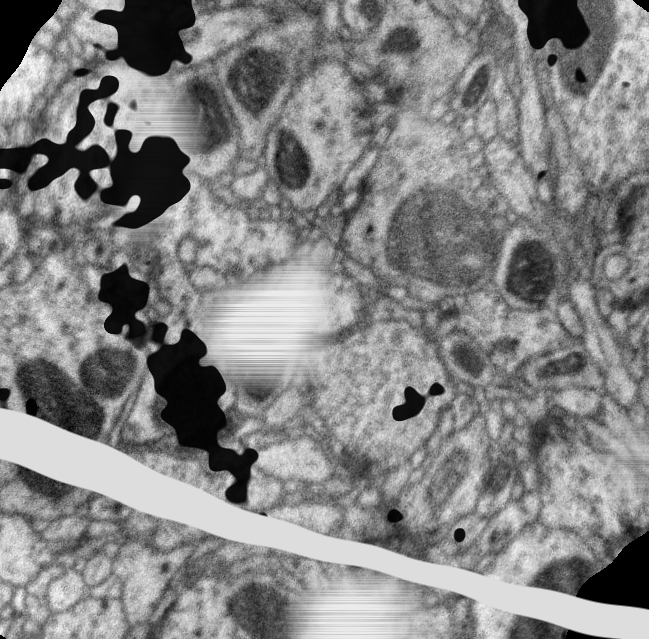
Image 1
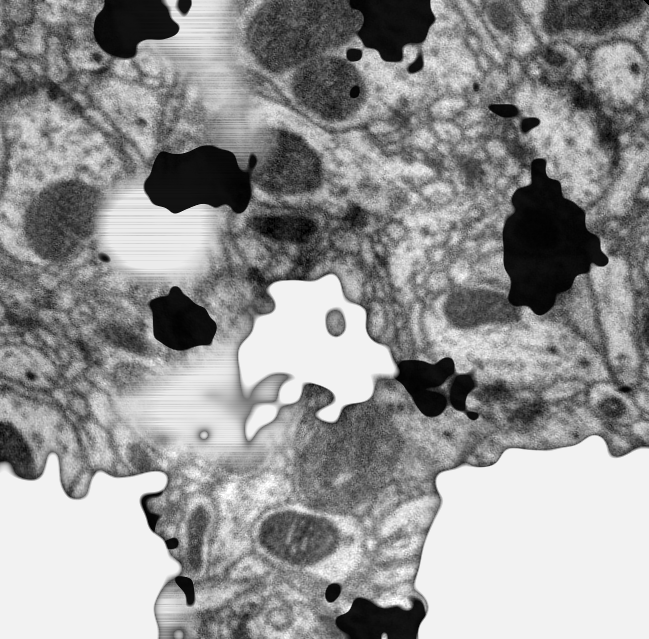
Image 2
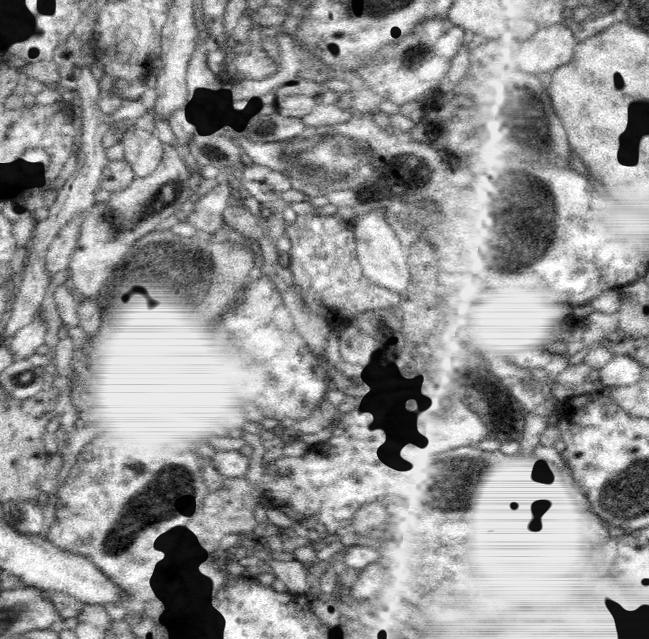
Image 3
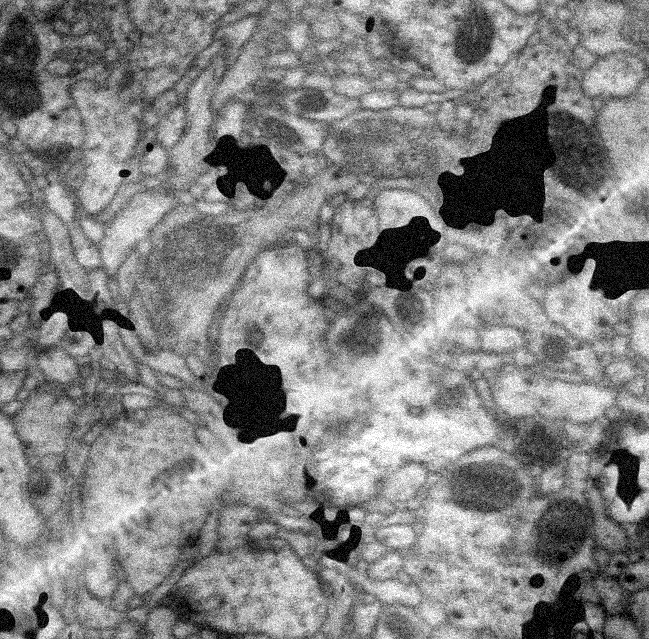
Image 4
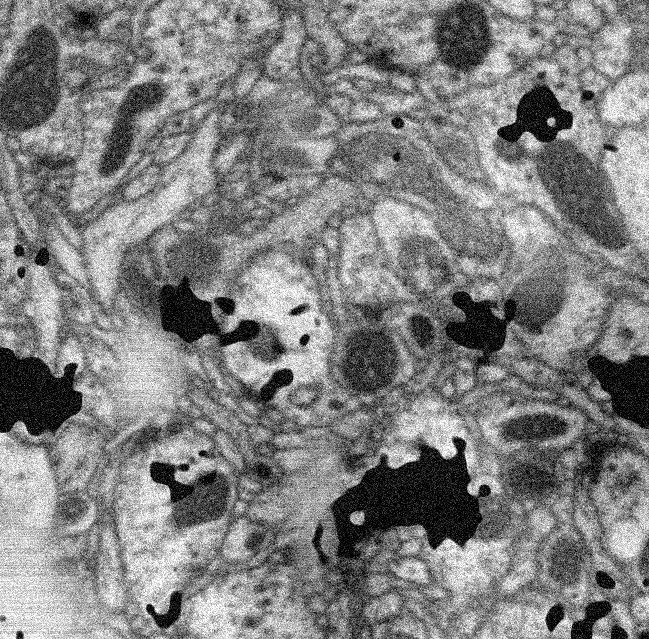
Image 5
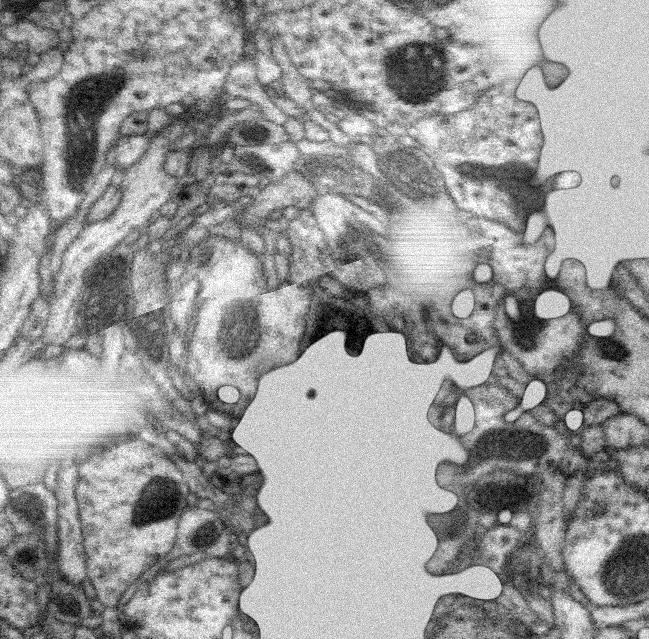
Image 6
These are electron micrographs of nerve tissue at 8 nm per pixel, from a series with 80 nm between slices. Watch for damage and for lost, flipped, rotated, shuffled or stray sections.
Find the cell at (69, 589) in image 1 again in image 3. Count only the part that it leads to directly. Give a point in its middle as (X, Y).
(620, 371)

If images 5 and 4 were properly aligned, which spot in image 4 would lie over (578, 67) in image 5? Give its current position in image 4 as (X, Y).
(568, 43)

